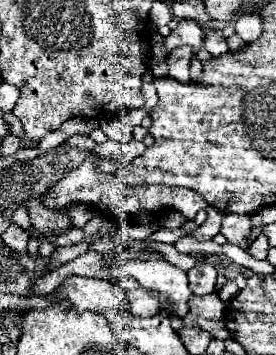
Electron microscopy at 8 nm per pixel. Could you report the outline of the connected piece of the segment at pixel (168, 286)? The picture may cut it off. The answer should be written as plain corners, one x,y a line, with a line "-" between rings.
129,261
129,273
141,287
155,289
161,299
161,311
169,317
185,317
189,311
189,297
193,295
187,285
187,273
163,261

